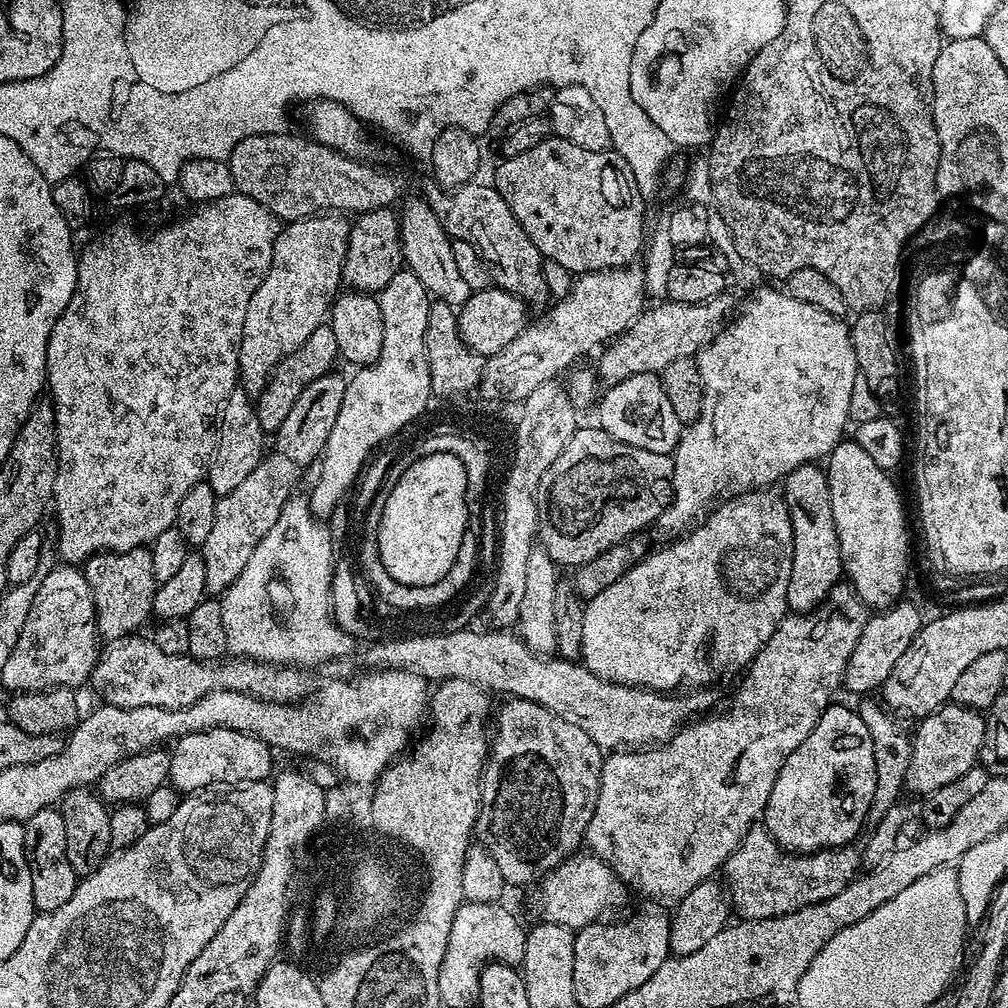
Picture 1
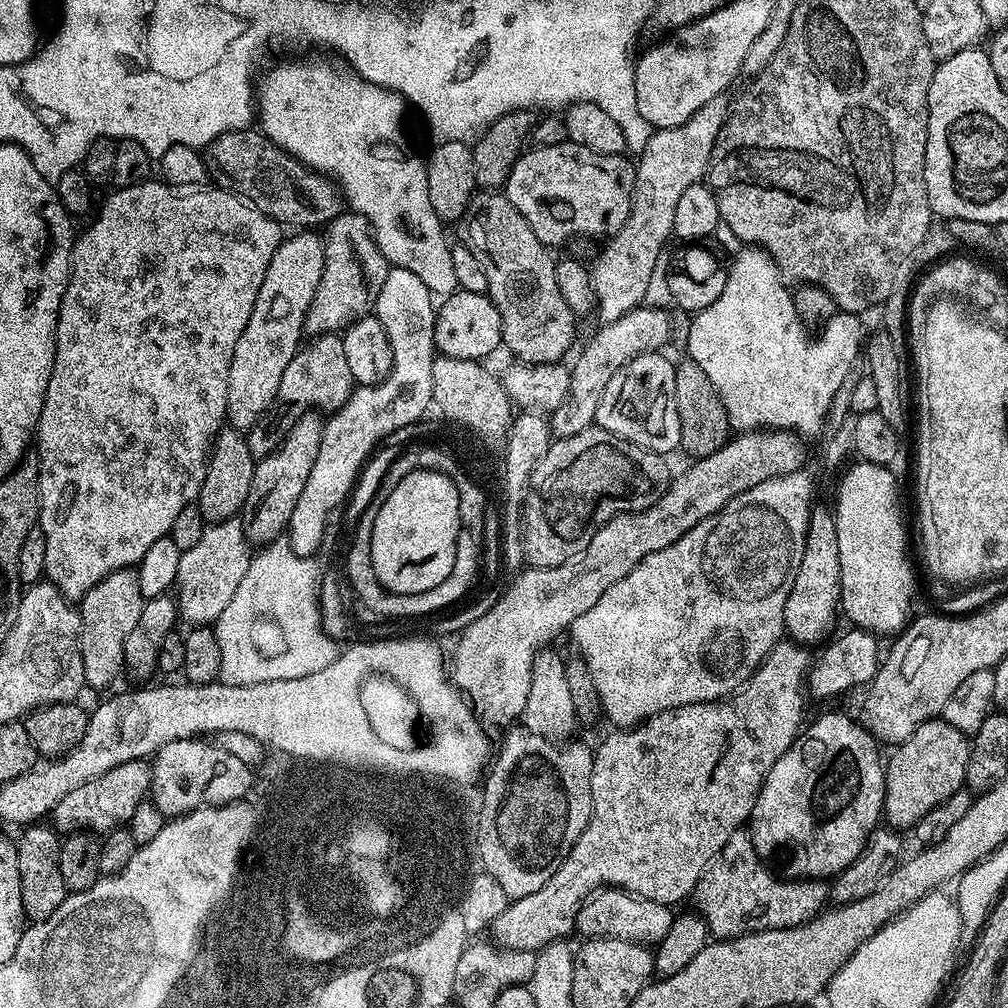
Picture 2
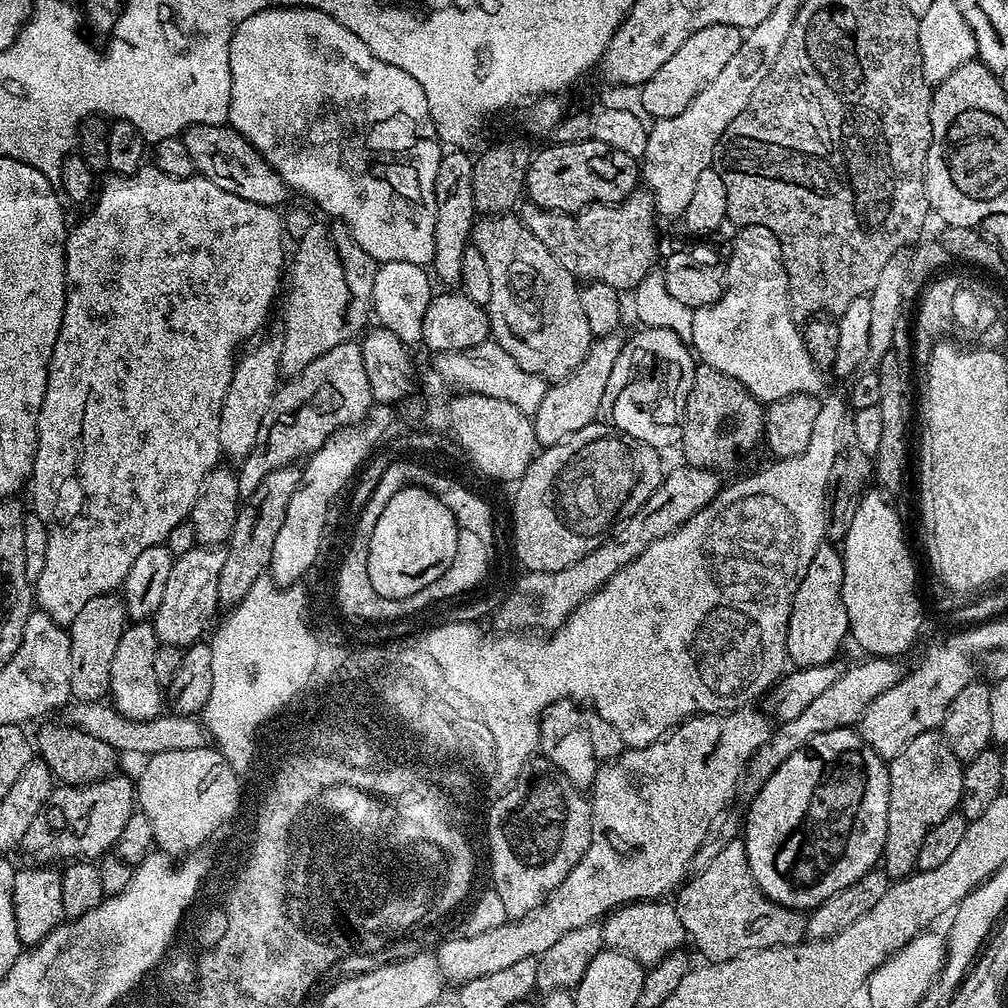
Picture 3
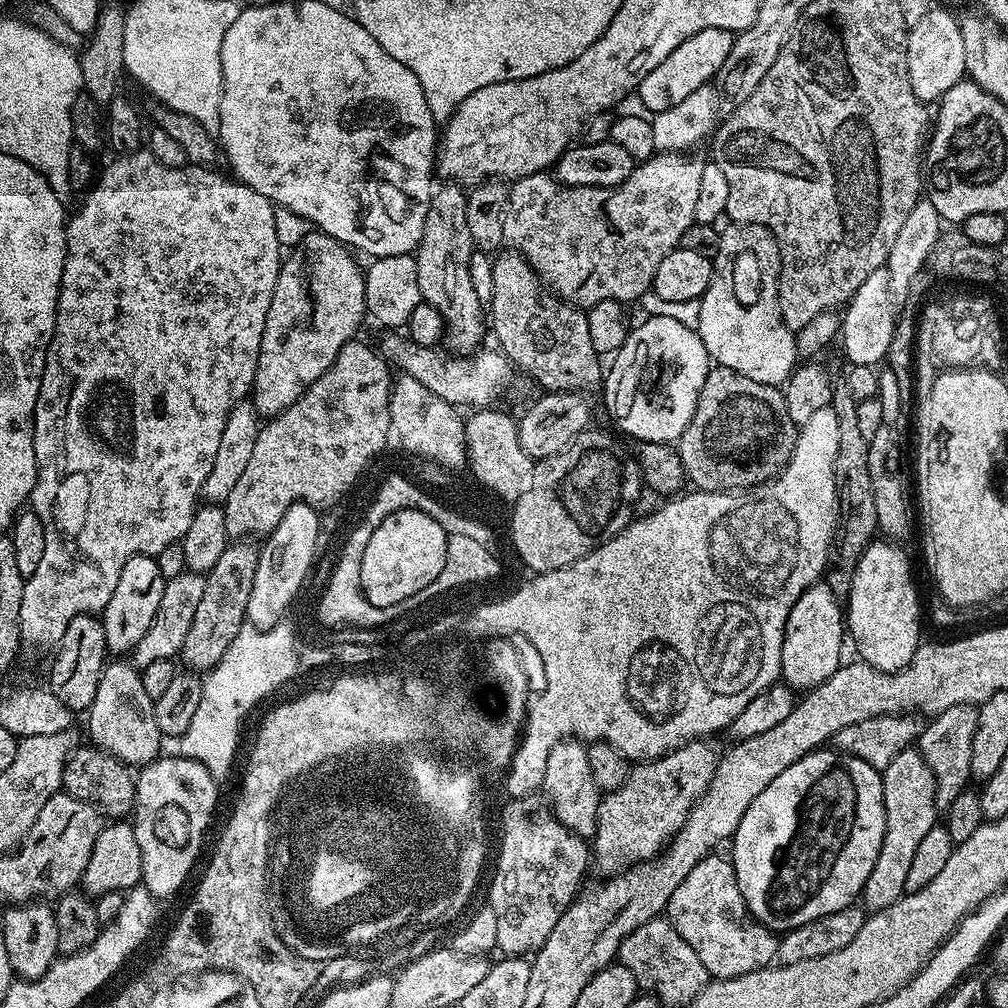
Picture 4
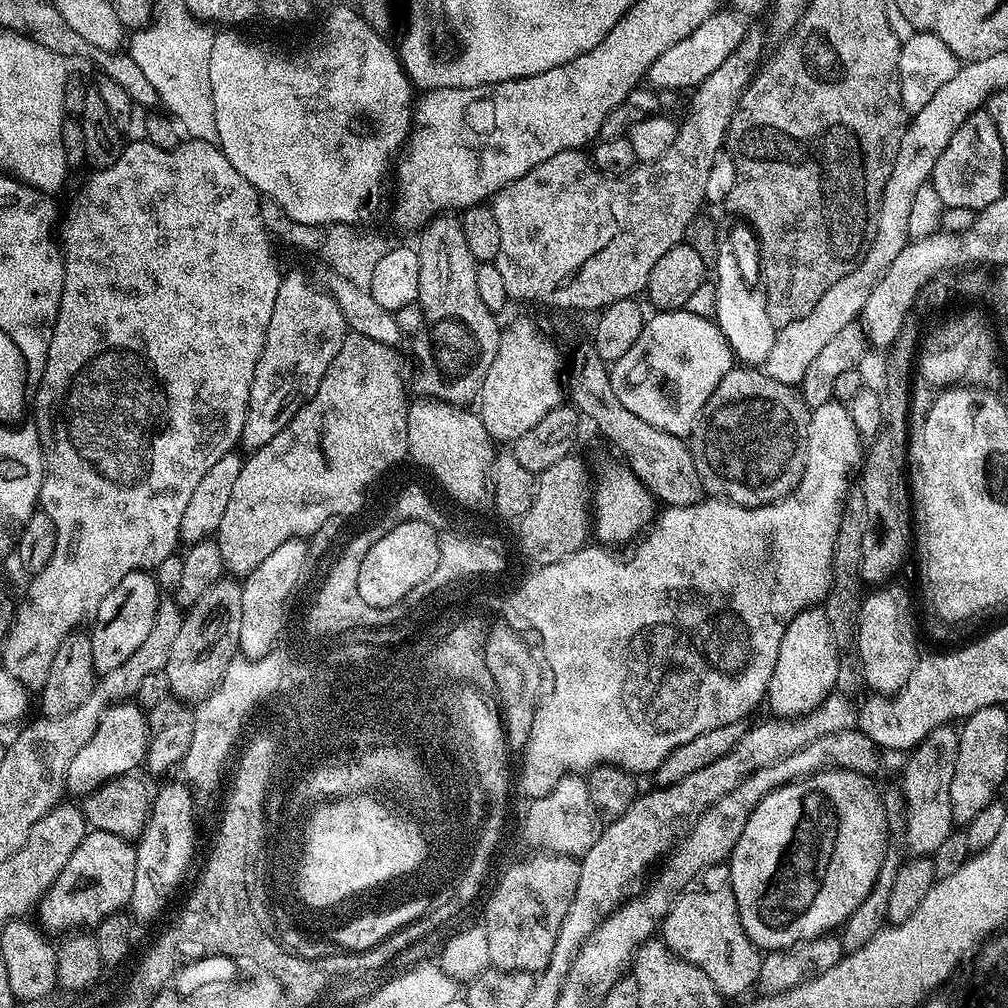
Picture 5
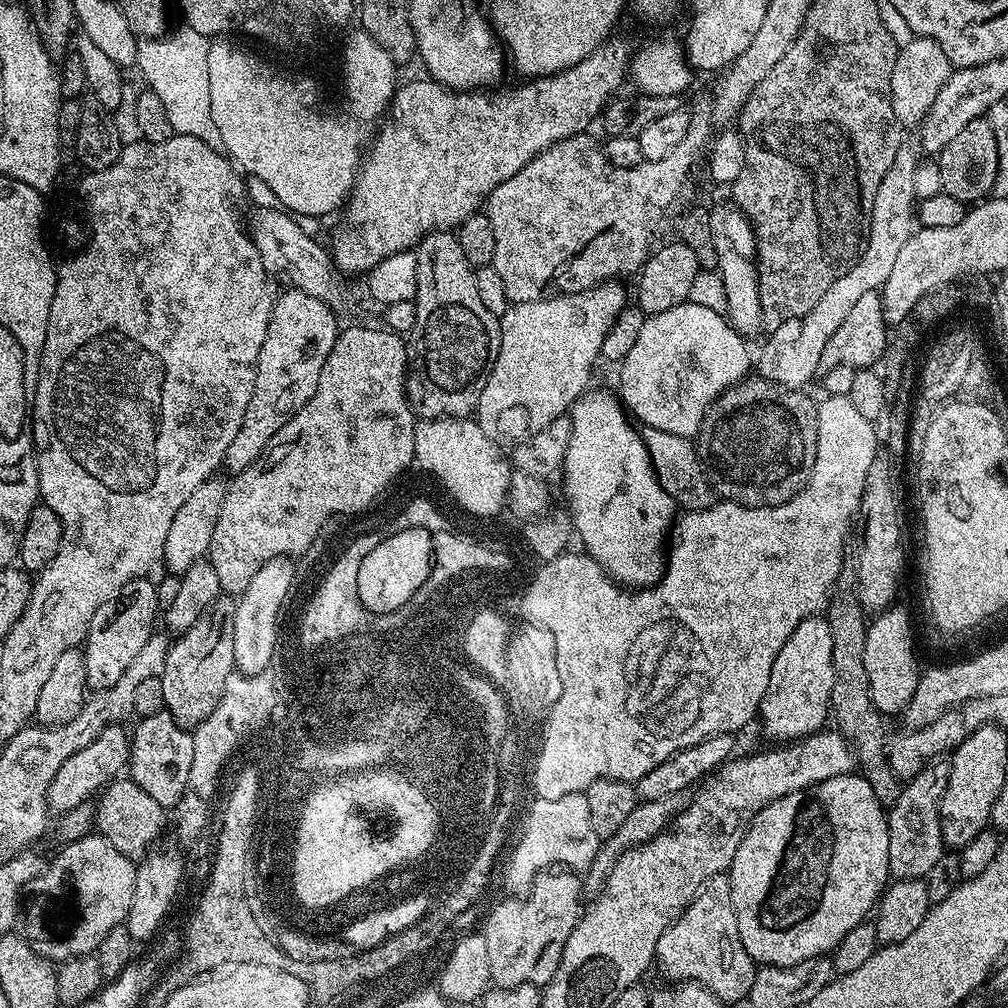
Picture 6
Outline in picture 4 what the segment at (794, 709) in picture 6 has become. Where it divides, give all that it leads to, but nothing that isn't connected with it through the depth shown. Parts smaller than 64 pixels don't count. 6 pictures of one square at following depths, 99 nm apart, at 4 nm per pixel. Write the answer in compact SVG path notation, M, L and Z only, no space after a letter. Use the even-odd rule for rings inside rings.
M826 582L812 584L802 598L794 602L794 610L790 610L790 618L786 622L780 659L783 683L794 690L807 690L826 682L826 678L840 668L844 640L846 644L846 612L841 597L833 594Z

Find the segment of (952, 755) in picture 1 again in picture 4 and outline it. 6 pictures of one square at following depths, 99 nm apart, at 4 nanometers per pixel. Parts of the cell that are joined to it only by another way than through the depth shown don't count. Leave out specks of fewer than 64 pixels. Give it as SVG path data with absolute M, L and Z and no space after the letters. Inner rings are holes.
M915 747L902 750L890 766L883 768L882 798L886 810L886 834L882 838L882 850L874 861L874 870L870 870L870 878L900 878L900 885L907 889L906 878L909 877L914 854L922 838L938 824L934 774Z

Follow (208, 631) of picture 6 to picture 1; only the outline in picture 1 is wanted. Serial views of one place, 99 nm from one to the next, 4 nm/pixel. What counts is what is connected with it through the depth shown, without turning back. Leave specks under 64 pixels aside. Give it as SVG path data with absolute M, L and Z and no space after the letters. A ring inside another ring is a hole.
M339 371L327 372L322 378L316 378L298 394L294 406L290 406L290 414L286 414L286 422L275 432L275 451L285 456L290 463L297 466L315 465L324 454L326 438L330 438L330 430L334 430L334 421L338 419L338 410L342 410L342 398L346 394L348 380L339 376Z

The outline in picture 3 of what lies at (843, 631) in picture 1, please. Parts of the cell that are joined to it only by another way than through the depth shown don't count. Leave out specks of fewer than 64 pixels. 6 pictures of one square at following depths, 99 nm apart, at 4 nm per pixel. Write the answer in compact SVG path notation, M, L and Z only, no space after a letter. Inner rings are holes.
M745 706L734 712L690 716L653 744L628 748L615 760L601 763L590 789L590 846L586 846L586 854L582 854L578 866L566 874L564 881L544 899L542 906L529 916L494 926L494 930L486 930L486 934L463 938L458 945L458 963L470 973L471 978L482 978L524 958L538 958L550 950L562 934L593 925L622 904L658 900L667 897L667 892L675 893L689 875L694 854L709 839L717 821L725 815L724 807L731 802L736 784L738 788L750 758L767 742L770 735L768 724L769 717L756 706Z

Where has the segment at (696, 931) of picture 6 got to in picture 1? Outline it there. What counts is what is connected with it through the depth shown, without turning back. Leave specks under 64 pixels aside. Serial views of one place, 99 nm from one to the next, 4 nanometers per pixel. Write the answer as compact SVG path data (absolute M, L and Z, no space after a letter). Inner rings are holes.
M757 822L746 830L738 850L730 854L722 869L722 880L733 913L740 920L768 919L802 910L814 903L825 905L835 896L844 896L846 886L862 868L859 847L824 848L820 852L785 852L774 837Z

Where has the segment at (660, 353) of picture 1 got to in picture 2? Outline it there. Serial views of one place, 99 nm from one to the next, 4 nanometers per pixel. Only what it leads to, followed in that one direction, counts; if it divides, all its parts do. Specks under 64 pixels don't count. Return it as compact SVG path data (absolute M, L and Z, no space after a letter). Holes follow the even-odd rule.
M639 306L629 310L617 321L599 325L600 329L589 338L588 345L581 350L576 365L571 365L572 377L567 398L557 408L551 409L550 423L555 437L573 436L595 425L598 402L610 378L614 378L614 374L618 374L618 370L623 368L631 357L663 349L663 344L669 343L674 324L668 321L667 314L663 308Z

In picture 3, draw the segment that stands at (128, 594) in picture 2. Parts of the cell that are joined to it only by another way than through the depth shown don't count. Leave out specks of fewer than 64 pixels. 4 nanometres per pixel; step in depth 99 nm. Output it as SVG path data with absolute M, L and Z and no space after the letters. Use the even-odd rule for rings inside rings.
M109 594L93 598L82 606L78 618L68 628L70 638L70 690L80 702L100 702L108 696L110 661L126 627L124 601L119 595Z

